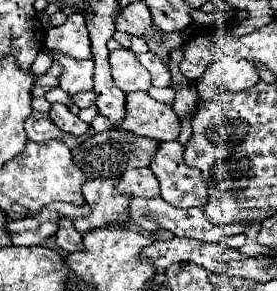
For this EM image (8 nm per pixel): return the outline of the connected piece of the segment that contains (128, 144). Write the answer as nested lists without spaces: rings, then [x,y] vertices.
[[[106,130],[106,132],[98,132],[92,138],[88,138],[82,144],[82,148],[72,152],[72,158],[74,158],[76,166],[80,166],[80,170],[90,180],[92,178],[120,178],[130,168],[150,166],[150,162],[154,160],[154,156],[158,152],[156,146],[160,146],[160,140],[138,136],[132,132],[124,132],[124,130]]]

